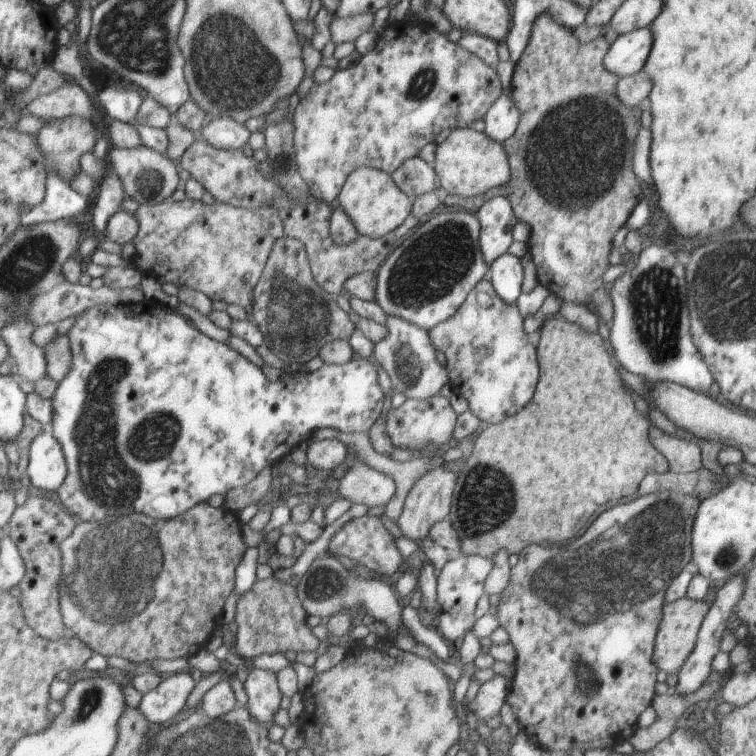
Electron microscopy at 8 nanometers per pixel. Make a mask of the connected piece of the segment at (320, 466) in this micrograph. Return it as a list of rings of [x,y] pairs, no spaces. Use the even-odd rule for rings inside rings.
[[[336,438],[322,440],[322,442],[310,442],[307,451],[307,461],[319,471],[329,474],[334,468],[344,462],[347,457],[347,446]]]

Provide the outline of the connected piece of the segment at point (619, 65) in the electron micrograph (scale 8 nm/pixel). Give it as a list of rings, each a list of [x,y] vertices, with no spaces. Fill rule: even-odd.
[[[650,27],[635,29],[620,35],[609,46],[604,67],[618,77],[628,77],[643,70],[653,48]]]

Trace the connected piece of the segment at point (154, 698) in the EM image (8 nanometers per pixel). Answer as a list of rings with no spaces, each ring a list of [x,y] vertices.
[[[190,670],[168,676],[157,688],[143,696],[139,712],[152,724],[173,722],[185,712],[195,684]]]

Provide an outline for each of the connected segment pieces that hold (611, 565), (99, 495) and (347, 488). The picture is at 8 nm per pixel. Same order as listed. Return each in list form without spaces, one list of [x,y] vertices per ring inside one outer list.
[[[664,491],[656,495],[638,496],[637,500],[618,504],[614,508],[608,508],[602,512],[594,524],[576,540],[570,540],[570,544],[558,544],[557,546],[542,546],[542,544],[530,544],[530,558],[534,558],[532,566],[536,570],[532,576],[522,574],[516,570],[511,576],[509,586],[501,593],[498,602],[497,620],[499,625],[506,629],[510,635],[511,644],[517,651],[517,660],[514,663],[514,677],[510,681],[510,690],[505,701],[518,720],[519,727],[541,750],[568,750],[580,749],[585,753],[587,749],[604,748],[613,750],[616,744],[630,740],[637,728],[637,719],[651,705],[655,695],[657,673],[659,670],[651,662],[654,636],[657,636],[659,623],[663,616],[663,604],[666,590],[670,584],[681,574],[685,566],[692,561],[693,549],[691,546],[692,526],[698,508],[703,498],[696,495],[683,493],[682,491]]]
[[[141,301],[136,305],[110,305],[105,303],[95,305],[76,316],[76,320],[74,320],[72,328],[70,328],[70,331],[67,333],[67,338],[69,339],[69,348],[71,351],[71,366],[69,374],[58,384],[58,388],[56,388],[54,396],[51,398],[51,402],[53,403],[53,420],[49,429],[54,438],[56,438],[58,443],[61,445],[67,465],[67,476],[65,482],[57,491],[58,497],[60,497],[60,504],[62,504],[63,508],[78,521],[104,522],[104,518],[106,518],[106,516],[112,516],[112,514],[130,515],[134,512],[145,514],[146,516],[150,516],[156,520],[172,519],[181,516],[187,511],[190,511],[194,506],[206,503],[208,498],[210,499],[211,496],[216,494],[226,495],[230,490],[247,486],[252,482],[252,480],[254,480],[254,478],[256,478],[256,476],[258,476],[258,474],[260,474],[260,472],[262,472],[264,468],[272,468],[272,464],[273,468],[275,468],[274,461],[285,457],[293,449],[296,449],[300,442],[303,442],[305,439],[310,439],[312,433],[315,431],[322,430],[324,428],[331,428],[343,433],[369,432],[372,425],[382,416],[382,410],[384,410],[385,392],[379,384],[379,371],[377,366],[372,361],[369,361],[368,358],[359,356],[359,358],[352,358],[350,361],[347,361],[342,365],[326,365],[324,363],[324,366],[315,372],[300,371],[295,375],[288,374],[284,377],[282,382],[274,384],[264,375],[264,372],[261,370],[262,366],[259,367],[258,365],[253,364],[252,361],[248,358],[244,358],[242,354],[239,354],[236,350],[227,346],[226,343],[217,342],[216,340],[212,340],[212,338],[206,336],[206,334],[202,334],[202,332],[198,331],[198,328],[196,328],[194,324],[179,311],[160,306],[156,302]]]
[[[357,459],[342,478],[338,478],[337,492],[340,497],[354,504],[366,504],[370,509],[390,504],[395,496],[395,481],[366,462]]]

